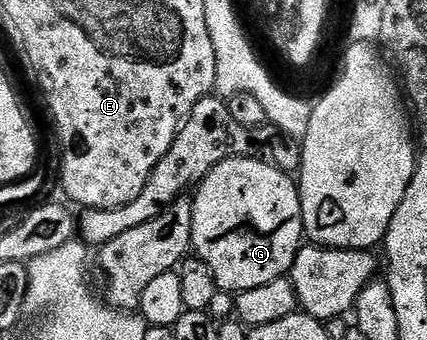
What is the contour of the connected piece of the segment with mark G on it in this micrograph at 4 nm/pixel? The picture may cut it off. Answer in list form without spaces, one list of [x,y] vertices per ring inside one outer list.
[[[236,156],[219,162],[203,182],[196,185],[193,201],[191,234],[192,251],[196,259],[211,266],[218,289],[230,294],[243,290],[255,290],[275,278],[288,276],[293,269],[297,252],[306,239],[304,220],[301,217],[301,200],[298,181],[292,175],[255,156]]]

